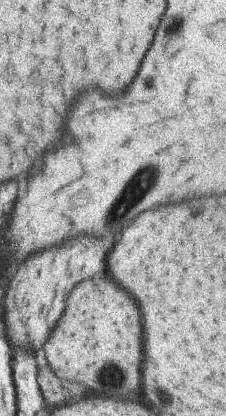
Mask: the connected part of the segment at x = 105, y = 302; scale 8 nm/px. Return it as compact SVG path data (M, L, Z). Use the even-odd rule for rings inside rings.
M104 274L78 282L66 298L66 308L42 346L50 370L84 384L96 394L126 398L140 384L140 314L136 304Z

